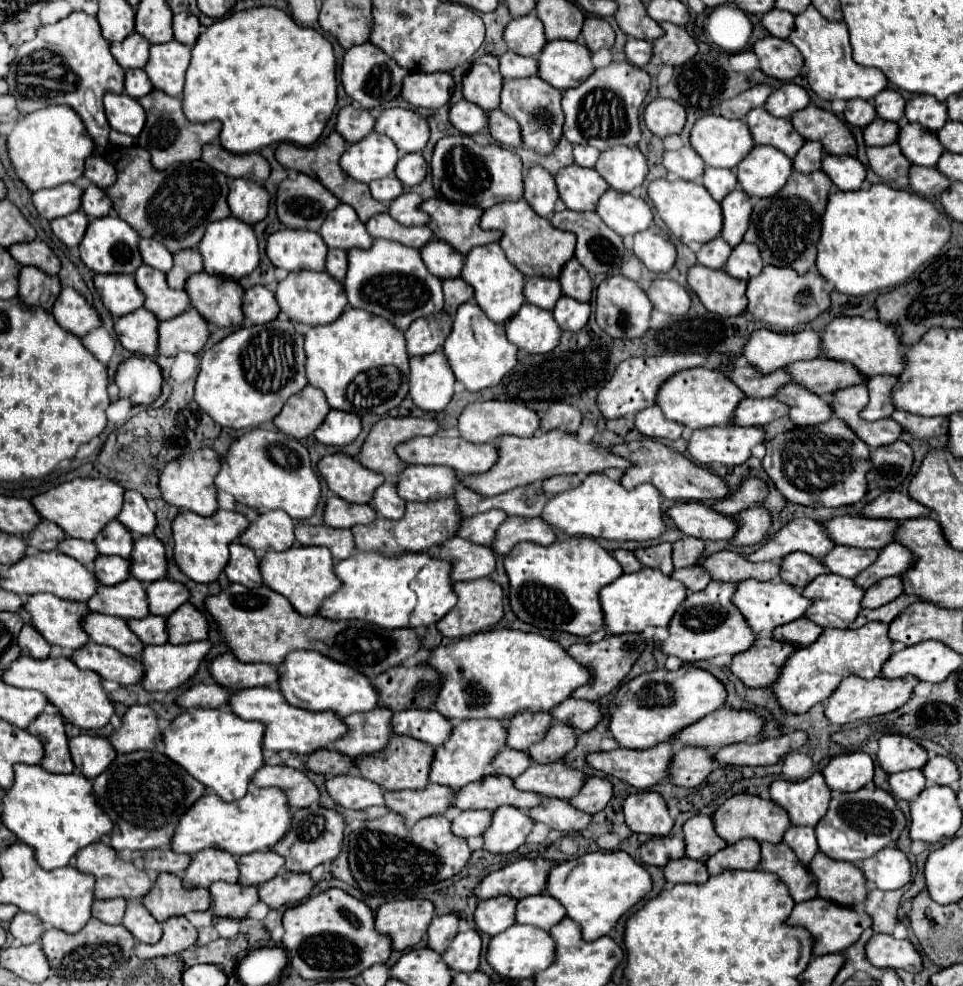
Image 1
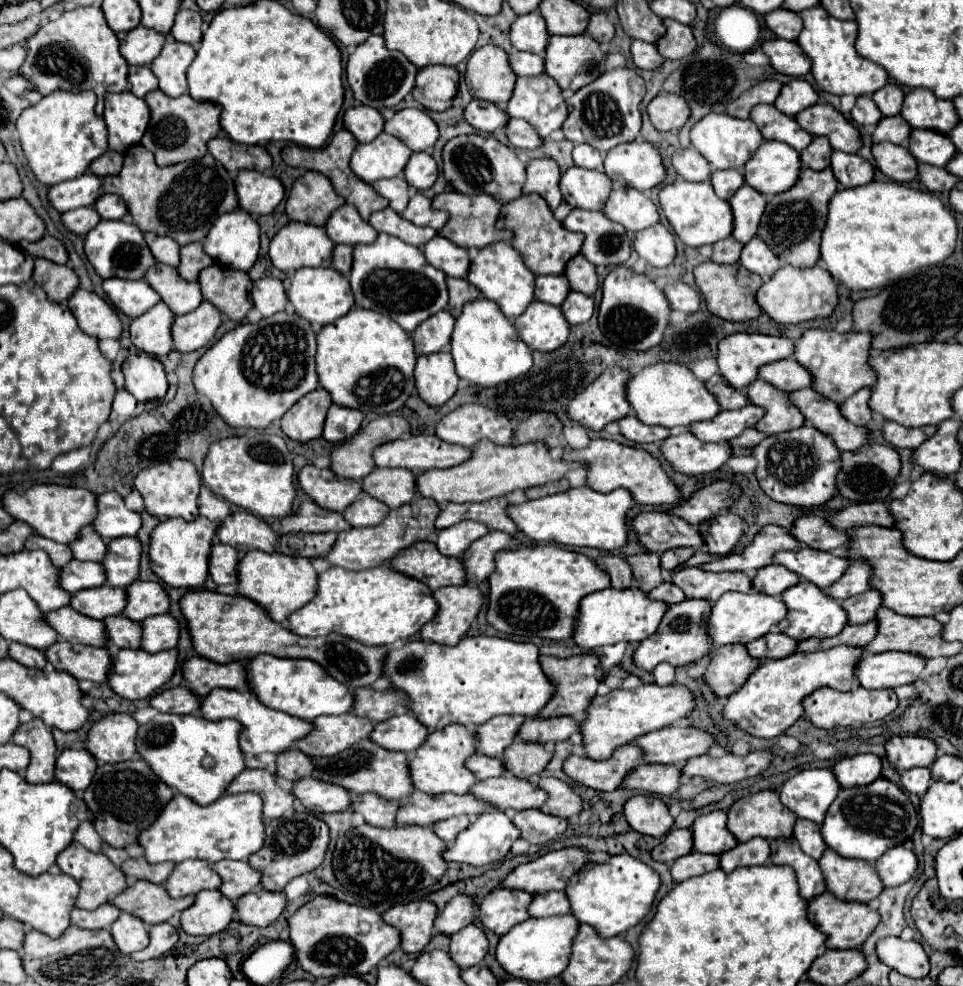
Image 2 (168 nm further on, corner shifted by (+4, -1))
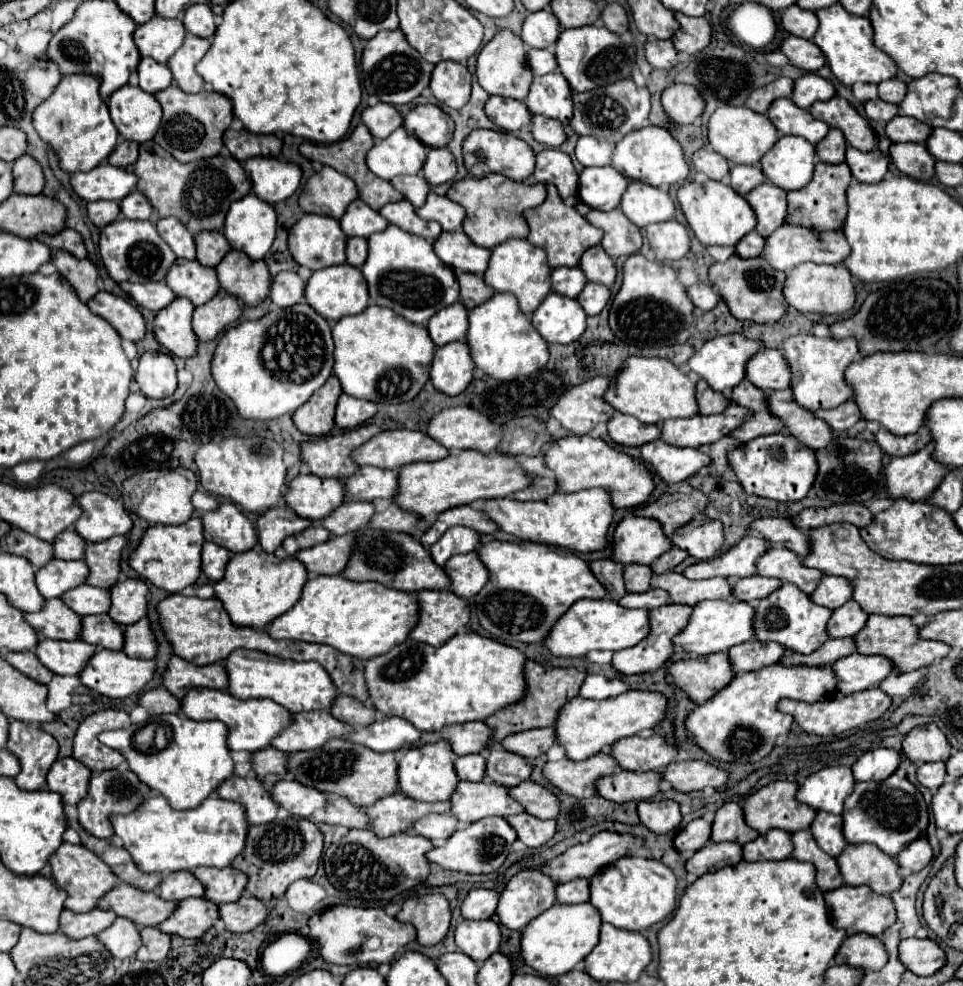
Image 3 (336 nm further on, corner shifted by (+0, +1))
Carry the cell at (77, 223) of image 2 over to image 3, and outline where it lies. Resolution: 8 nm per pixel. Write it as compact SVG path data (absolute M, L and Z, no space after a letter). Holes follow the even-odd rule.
M90 202L88 204L88 218L98 226L104 228L110 222L114 222L120 216L120 204L118 202Z

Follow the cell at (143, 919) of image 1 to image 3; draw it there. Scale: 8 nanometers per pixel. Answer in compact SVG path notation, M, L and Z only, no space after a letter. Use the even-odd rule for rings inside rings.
M116 918L114 924L106 928L102 934L98 934L96 938L106 946L106 950L110 950L114 958L120 960L134 956L136 950L142 946L138 928L128 918Z

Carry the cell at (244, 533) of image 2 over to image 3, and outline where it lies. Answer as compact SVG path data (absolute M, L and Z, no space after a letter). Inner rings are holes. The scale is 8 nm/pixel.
M222 502L216 510L202 512L200 520L204 538L230 552L246 552L258 544L254 524L232 502Z

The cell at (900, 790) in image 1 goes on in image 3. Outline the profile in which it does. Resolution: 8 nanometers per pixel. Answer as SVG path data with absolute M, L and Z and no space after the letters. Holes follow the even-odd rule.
M930 762L930 764L922 764L918 768L918 774L916 774L918 782L926 788L930 788L930 792L936 792L942 784L944 784L944 778L946 778L946 764L944 762Z

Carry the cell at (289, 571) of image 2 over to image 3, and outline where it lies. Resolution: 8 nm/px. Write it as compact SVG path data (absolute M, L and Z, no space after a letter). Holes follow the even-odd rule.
M248 550L242 554L232 554L224 578L214 584L214 592L216 598L222 600L234 626L264 630L274 618L278 618L278 614L284 614L290 606L294 606L294 602L298 602L306 580L306 568L296 558L288 556L280 560L262 550Z

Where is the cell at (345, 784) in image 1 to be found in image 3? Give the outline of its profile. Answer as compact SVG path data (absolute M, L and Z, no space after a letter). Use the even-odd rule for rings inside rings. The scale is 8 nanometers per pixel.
M282 780L274 784L274 788L270 790L270 798L290 814L300 818L308 818L316 808L324 808L328 800L324 792L318 794L318 790L302 786L296 780Z

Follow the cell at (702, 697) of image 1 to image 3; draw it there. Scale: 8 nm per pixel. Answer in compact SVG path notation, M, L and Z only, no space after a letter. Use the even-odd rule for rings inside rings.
M628 690L620 696L606 700L584 700L576 696L562 708L562 714L558 714L558 722L554 722L556 740L566 750L566 758L584 760L608 750L620 738L654 728L664 718L664 712L666 698L658 692Z

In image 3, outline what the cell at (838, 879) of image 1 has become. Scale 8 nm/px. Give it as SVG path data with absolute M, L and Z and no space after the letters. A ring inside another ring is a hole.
M848 844L838 856L838 866L848 886L870 886L876 894L892 894L902 886L898 862L892 856L882 854L878 846Z

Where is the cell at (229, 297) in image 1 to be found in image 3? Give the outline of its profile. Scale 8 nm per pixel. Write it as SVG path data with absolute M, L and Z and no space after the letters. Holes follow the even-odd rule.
M230 250L216 266L220 286L248 306L260 304L270 294L268 264L250 260L240 250Z

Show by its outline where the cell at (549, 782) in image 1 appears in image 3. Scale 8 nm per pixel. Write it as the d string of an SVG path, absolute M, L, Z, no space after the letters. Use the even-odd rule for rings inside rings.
M458 782L450 798L450 814L462 824L472 824L488 816L508 818L524 812L516 800L510 798L508 788L494 782Z

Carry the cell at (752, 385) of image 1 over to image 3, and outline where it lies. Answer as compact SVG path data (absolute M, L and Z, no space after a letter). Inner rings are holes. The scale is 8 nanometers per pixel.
M704 380L696 382L696 400L700 406L700 414L708 416L708 414L720 414L730 402L724 394L710 390L710 386Z

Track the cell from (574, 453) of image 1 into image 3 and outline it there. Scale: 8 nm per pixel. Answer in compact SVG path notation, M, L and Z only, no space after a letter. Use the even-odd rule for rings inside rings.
M466 450L450 454L438 462L416 462L402 466L398 470L398 492L394 502L408 512L414 512L420 518L430 514L440 514L454 506L464 506L476 500L502 498L510 496L530 484L528 472L524 472L512 456L506 454L480 454L476 450Z

